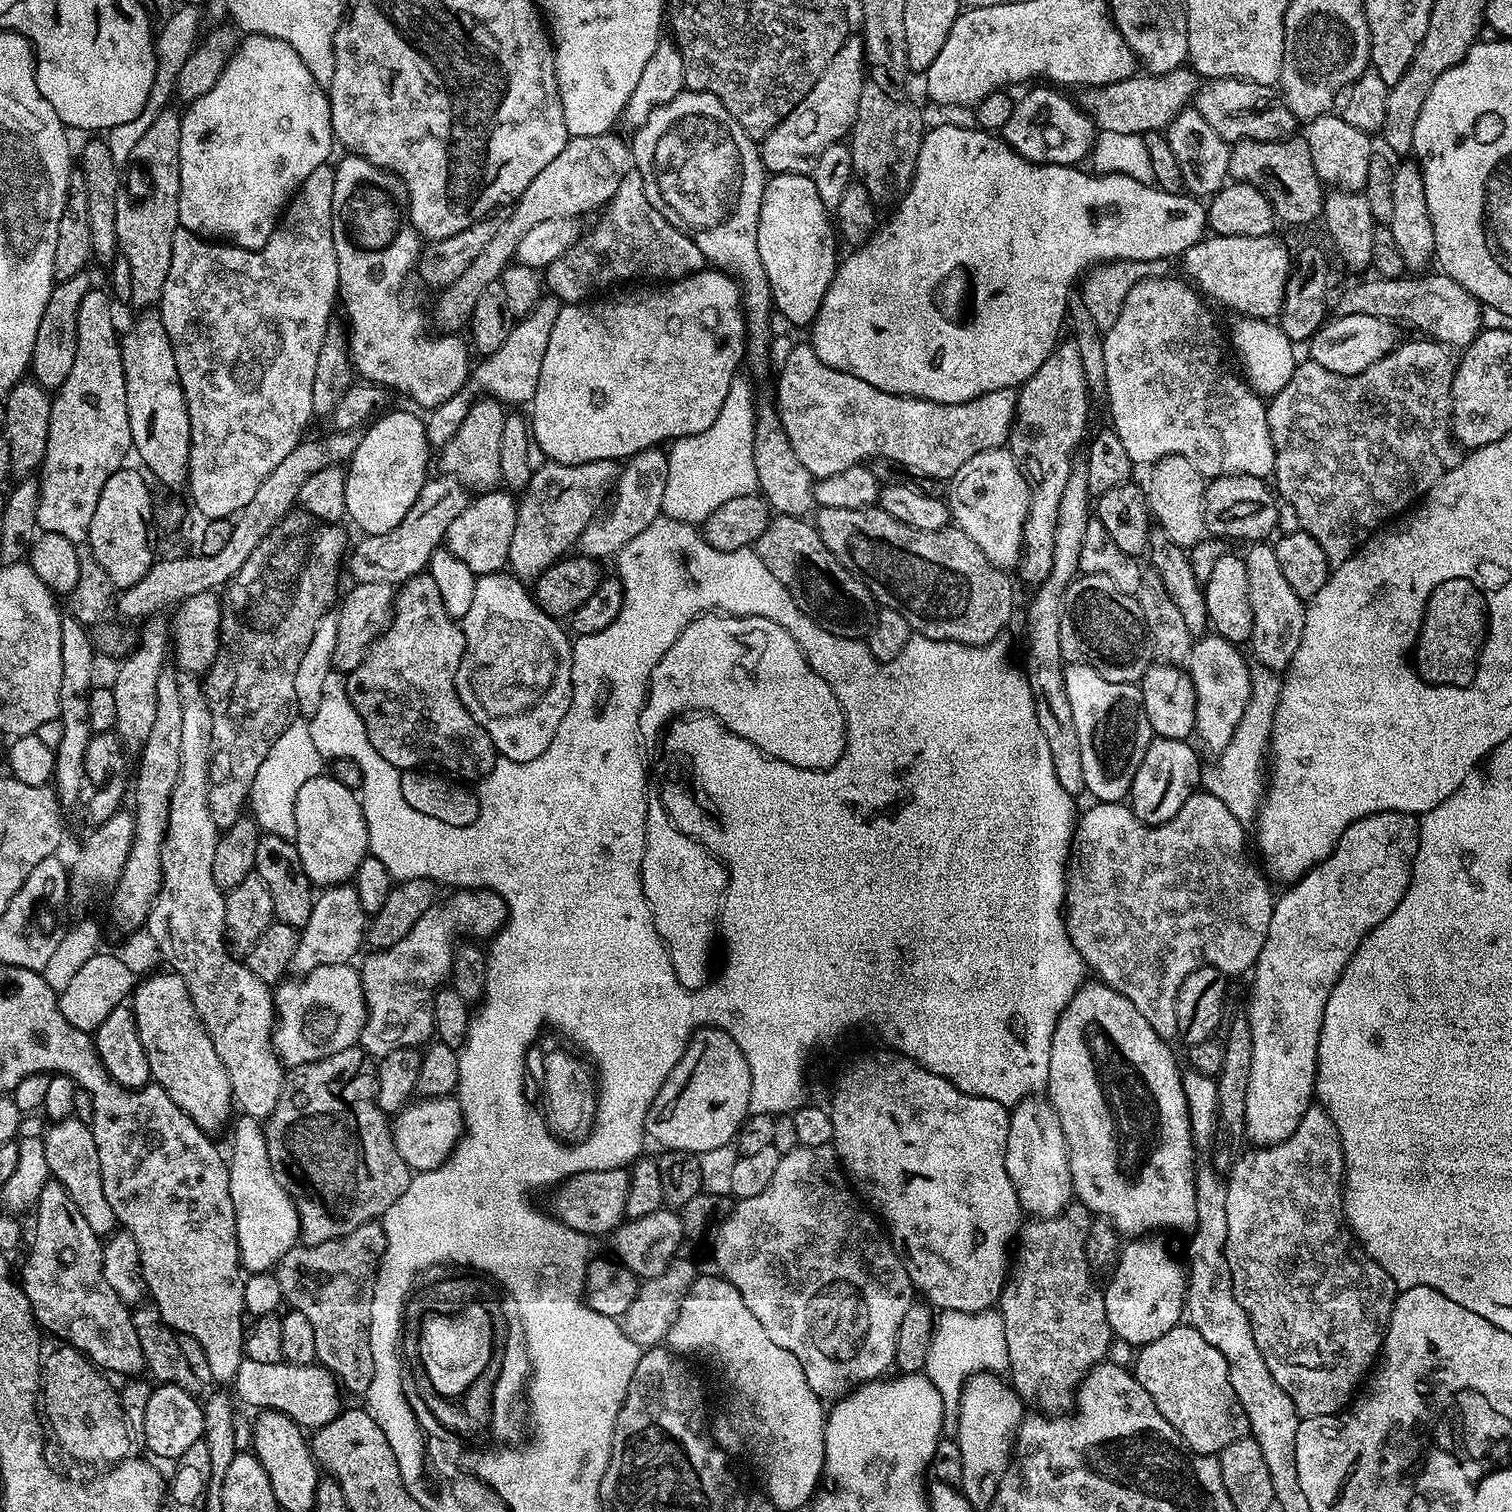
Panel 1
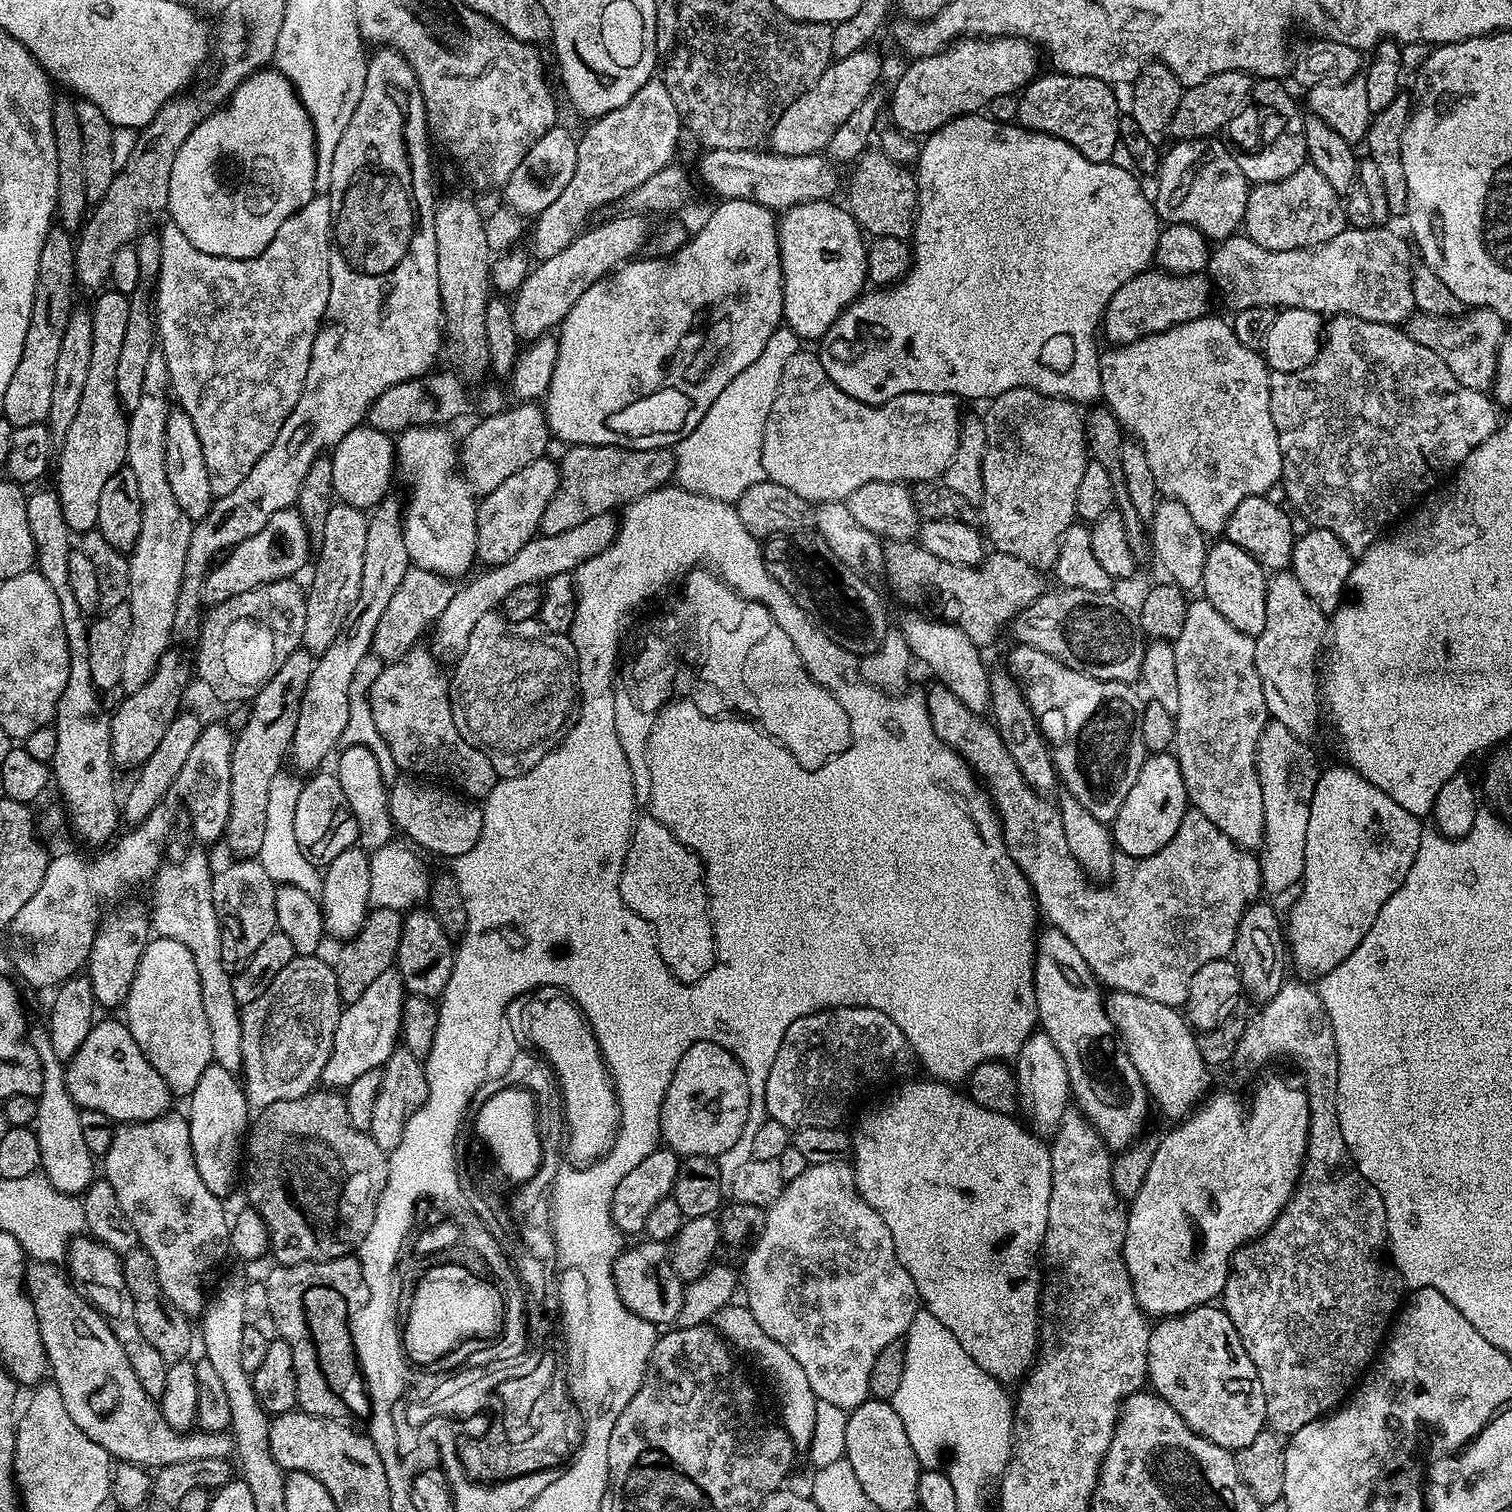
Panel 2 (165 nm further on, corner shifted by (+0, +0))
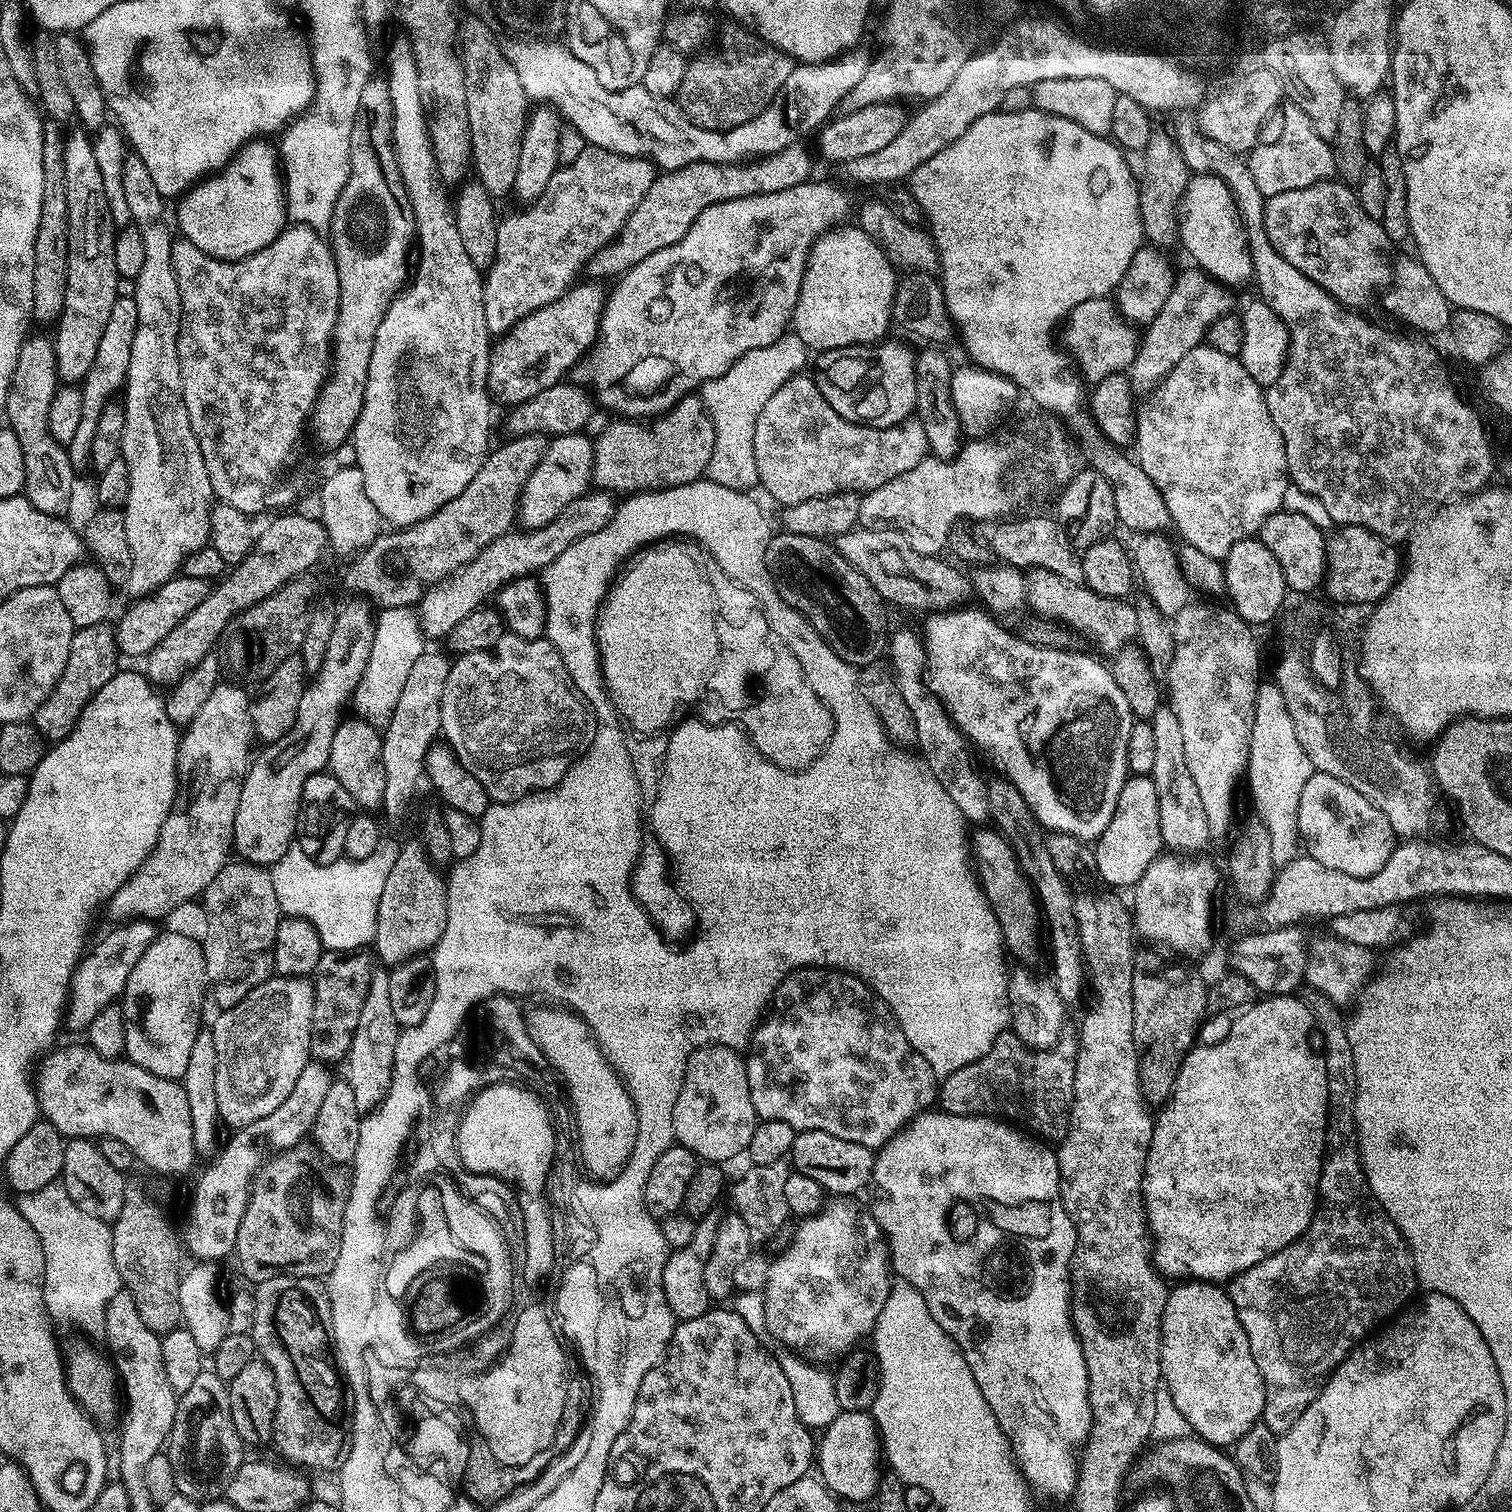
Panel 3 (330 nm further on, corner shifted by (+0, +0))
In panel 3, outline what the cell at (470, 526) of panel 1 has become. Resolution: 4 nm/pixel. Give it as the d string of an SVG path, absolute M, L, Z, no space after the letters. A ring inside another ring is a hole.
M575 432L569 436L549 439L548 448L542 454L542 462L538 462L534 474L530 474L520 495L518 520L521 525L525 524L525 529L541 528L554 522L554 518L558 518L558 514L562 514L562 510L566 510L566 506L570 506L574 498L589 491L592 484L594 450L593 441L586 437L587 435Z

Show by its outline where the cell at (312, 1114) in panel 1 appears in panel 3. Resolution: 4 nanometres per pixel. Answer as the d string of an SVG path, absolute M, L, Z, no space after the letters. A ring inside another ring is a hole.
M301 1142L269 1156L252 1177L246 1214L242 1214L242 1226L238 1226L234 1260L240 1263L241 1274L251 1282L275 1276L327 1277L334 1270L334 1262L338 1262L349 1187L349 1173L341 1165L325 1160L311 1143Z

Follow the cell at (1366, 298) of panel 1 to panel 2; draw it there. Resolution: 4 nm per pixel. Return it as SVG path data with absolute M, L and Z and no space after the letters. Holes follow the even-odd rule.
M1469 307L1459 316L1435 316L1419 310L1406 322L1406 331L1414 342L1426 346L1450 366L1450 374L1470 390L1487 393L1496 383L1496 363L1500 343L1506 331L1504 319L1489 308Z

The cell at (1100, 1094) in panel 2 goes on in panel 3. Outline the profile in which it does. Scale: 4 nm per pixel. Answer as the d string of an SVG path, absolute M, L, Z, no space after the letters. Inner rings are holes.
M984 826L973 831L970 847L976 875L979 876L982 890L994 910L994 918L998 918L1007 955L1021 965L1031 965L1031 960L1040 956L1040 940L1042 944L1042 911L1036 891L1032 889L1032 881L1028 880L1020 869L1020 863L1017 862L1014 850L1008 845L1006 838L991 827Z

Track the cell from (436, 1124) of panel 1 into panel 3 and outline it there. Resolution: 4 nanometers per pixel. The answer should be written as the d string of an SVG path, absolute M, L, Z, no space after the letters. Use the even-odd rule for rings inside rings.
M373 971L366 1003L362 1006L362 1015L358 1017L358 1030L354 1034L354 1042L346 1057L346 1065L348 1064L346 1079L350 1090L354 1090L354 1102L362 1114L379 1109L390 1090L394 1070L394 1050L401 1031L399 1022L394 1018L394 1010L390 1006L388 972Z

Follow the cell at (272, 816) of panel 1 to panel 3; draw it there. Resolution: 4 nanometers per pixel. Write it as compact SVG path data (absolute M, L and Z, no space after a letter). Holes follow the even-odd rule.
M382 838L365 860L341 859L334 870L326 864L315 864L299 846L293 846L282 854L279 862L271 865L270 871L274 882L274 894L278 894L278 906L284 916L306 918L318 930L318 938L322 938L325 949L330 952L355 952L371 945L376 938L376 907L382 898L382 890L386 887L386 877L398 859L401 845L388 838Z

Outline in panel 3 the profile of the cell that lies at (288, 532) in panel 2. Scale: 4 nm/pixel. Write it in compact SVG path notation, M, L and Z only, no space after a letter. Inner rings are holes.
M180 574L176 579L163 584L151 596L132 602L125 610L124 617L115 621L117 647L125 657L147 657L154 646L158 646L158 642L162 642L162 638L166 638L166 634L170 634L170 630L182 622L182 618L186 618L186 614L194 614L194 609L205 600L209 590L209 581Z

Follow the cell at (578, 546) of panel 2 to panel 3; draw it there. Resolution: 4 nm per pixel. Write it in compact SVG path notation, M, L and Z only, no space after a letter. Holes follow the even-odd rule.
M425 650L418 662L410 666L410 675L398 698L398 706L394 706L394 714L382 734L382 770L386 770L386 794L382 812L388 816L402 815L420 780L422 784L425 779L426 754L441 735L442 690L446 690L446 678L450 678L451 669L452 660L432 650Z

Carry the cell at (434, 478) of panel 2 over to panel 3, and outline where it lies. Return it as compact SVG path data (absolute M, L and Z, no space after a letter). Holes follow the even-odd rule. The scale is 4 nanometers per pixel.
M402 42L399 46L392 62L388 66L386 73L386 97L391 102L392 113L392 137L391 146L396 147L396 160L399 165L398 171L412 199L413 210L416 214L416 229L418 235L418 252L420 248L420 266L415 267L415 274L412 283L392 301L391 307L384 313L383 319L378 326L378 334L374 338L374 346L370 356L370 366L368 367L368 381L364 387L364 405L356 424L352 427L350 443L356 451L356 467L360 469L364 476L364 488L371 502L378 510L383 521L388 521L393 527L401 528L418 524L420 521L432 516L442 506L452 501L466 490L471 479L478 470L481 469L482 462L487 458L490 451L488 439L492 436L492 408L494 401L488 391L488 357L490 355L490 333L486 326L486 310L484 309L484 282L485 277L482 272L475 268L470 262L466 249L462 246L462 237L456 225L456 214L453 203L448 202L444 194L442 181L436 174L436 159L432 143L428 137L428 117L424 115L422 106L422 94L418 94L418 70L412 57L412 49L407 43Z

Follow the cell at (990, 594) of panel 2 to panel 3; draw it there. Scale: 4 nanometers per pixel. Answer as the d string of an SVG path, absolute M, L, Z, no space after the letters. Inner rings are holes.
M1029 568L1024 581L1027 607L1032 607L1037 617L1061 622L1074 632L1082 632L1108 654L1115 654L1120 648L1136 640L1138 614L1127 599L1115 600L1094 594L1094 590L1090 590L1087 584L1070 582L1062 578L1062 574L1054 574L1054 570Z

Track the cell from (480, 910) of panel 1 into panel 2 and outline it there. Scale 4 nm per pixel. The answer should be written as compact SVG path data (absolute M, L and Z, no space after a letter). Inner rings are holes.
M389 970L378 974L374 982L362 993L362 998L358 998L353 1004L347 1005L341 1011L338 1018L338 1026L334 1030L334 1046L330 1050L330 1058L320 1075L321 1081L332 1090L346 1090L354 1078L366 1074L366 1070L375 1068L383 1069L384 1064L398 1051L398 1045L402 1040L402 1010L404 1009L404 997L406 989L399 971Z

